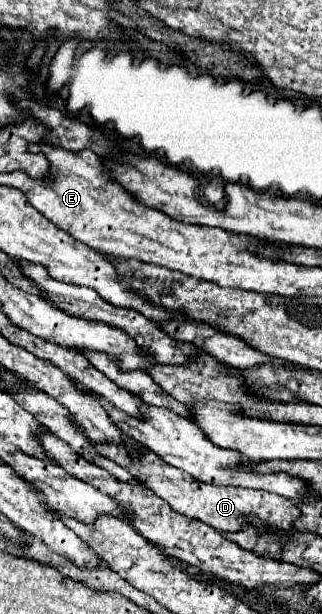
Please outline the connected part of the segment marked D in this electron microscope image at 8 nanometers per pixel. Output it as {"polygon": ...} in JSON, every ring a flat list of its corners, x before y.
{"polygon":[[95,445,95,449,101,455,113,459,117,465,125,467,135,479,143,481,155,495,165,499,173,511,177,511,185,517,205,521,209,527,213,527,217,531,237,533,245,525,251,525,247,519,249,515,259,517,263,525,269,525,277,531,291,531,295,519,301,517,299,507,291,499,285,499,285,497,269,493,269,491,257,491,257,489,245,489,245,487,223,487,223,485,211,485,211,483,197,481,187,471,167,465,161,457,157,457,151,451,143,451,141,459,131,459,129,451,119,445]]}

